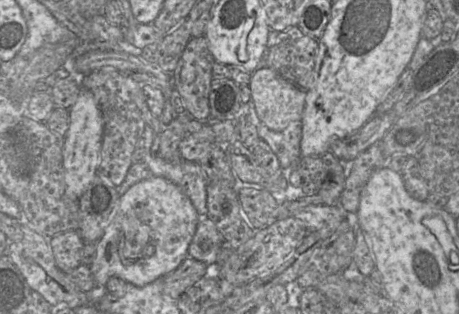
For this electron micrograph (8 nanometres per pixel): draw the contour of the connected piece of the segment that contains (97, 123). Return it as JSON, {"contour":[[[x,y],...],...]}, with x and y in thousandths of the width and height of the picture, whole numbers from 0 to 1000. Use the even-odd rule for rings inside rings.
{"contour":[[[176,283],[166,325],[150,347],[150,408],[139,430],[137,541],[144,621],[157,637],[172,637],[190,605],[218,519],[224,436],[224,376],[203,296]]]}

